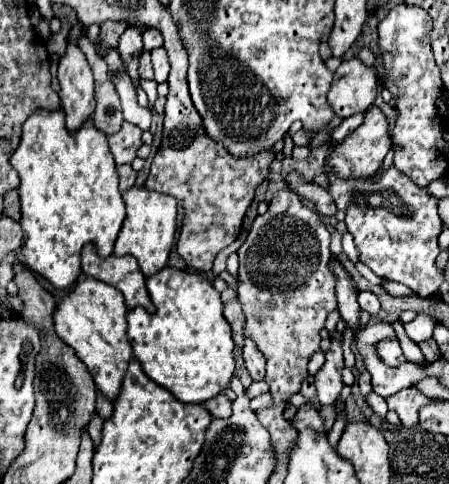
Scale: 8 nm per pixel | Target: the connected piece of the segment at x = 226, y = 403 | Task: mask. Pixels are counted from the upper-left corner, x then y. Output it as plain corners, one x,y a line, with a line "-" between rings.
224,393
216,395
214,399
208,399
208,401
204,403
204,407
210,411
212,417
222,417
222,419
226,419
226,417
232,413
232,409
230,409
230,399
228,399

